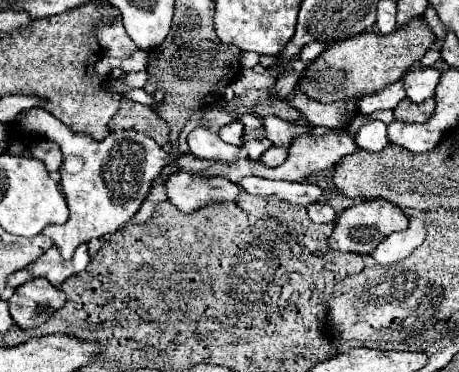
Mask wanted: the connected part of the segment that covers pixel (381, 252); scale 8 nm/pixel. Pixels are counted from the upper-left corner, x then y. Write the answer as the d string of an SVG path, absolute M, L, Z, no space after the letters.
M410 217L410 225L406 231L400 231L396 235L388 235L372 253L370 257L374 259L376 265L386 267L392 265L404 257L408 257L426 237L424 231L424 221Z

